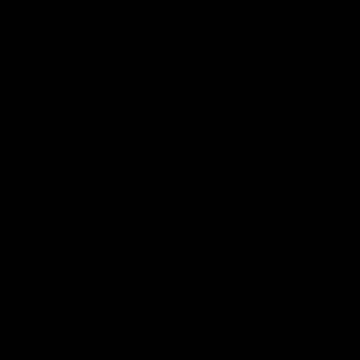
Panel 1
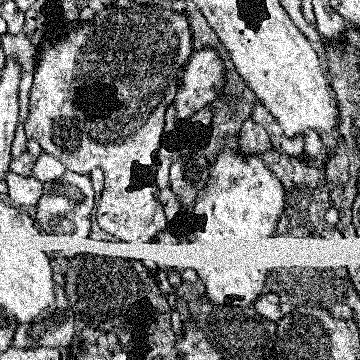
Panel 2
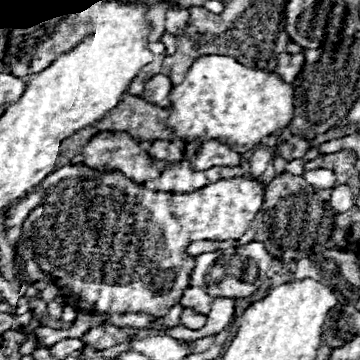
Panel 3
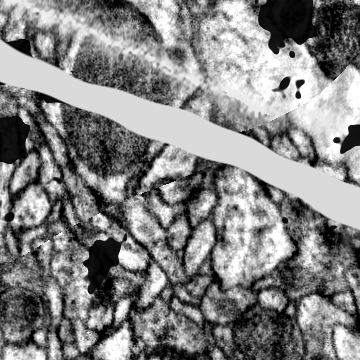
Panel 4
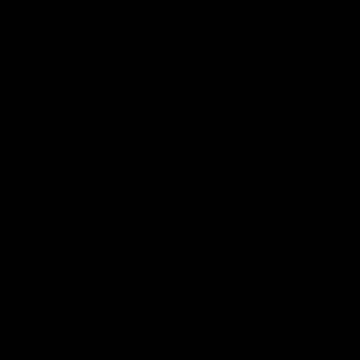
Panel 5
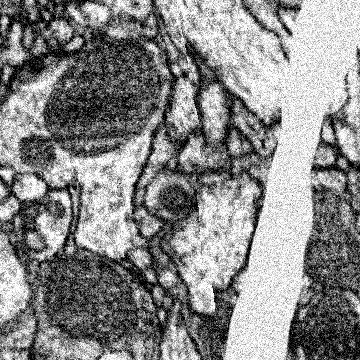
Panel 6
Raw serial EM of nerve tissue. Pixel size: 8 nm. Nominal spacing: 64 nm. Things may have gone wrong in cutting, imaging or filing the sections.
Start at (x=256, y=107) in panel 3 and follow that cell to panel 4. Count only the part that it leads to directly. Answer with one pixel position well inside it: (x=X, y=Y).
(x=254, y=238)

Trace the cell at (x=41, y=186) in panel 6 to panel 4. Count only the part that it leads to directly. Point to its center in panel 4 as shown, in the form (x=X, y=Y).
(x=30, y=210)

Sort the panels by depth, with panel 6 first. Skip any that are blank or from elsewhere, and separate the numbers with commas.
6, 2, 3, 4

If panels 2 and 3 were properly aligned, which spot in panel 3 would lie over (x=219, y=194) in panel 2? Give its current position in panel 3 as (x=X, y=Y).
(x=217, y=121)

